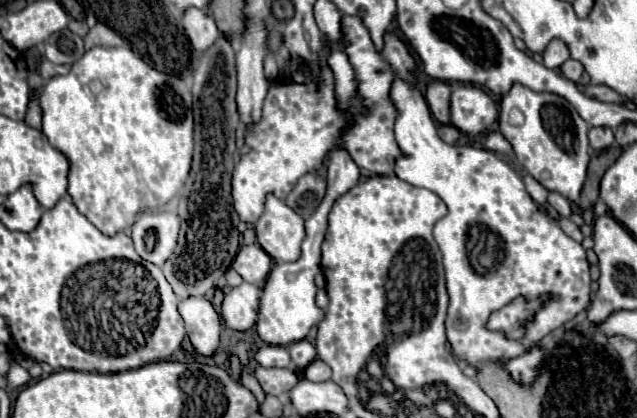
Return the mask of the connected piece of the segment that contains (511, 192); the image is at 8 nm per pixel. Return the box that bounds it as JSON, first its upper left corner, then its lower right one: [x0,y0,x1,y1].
[389,77,591,365]

